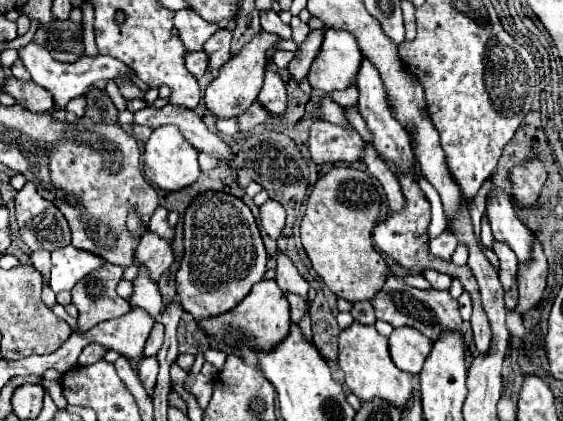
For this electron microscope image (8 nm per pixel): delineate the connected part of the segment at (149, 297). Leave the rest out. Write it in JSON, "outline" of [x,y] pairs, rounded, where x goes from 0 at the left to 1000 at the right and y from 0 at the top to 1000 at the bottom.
{"outline":[[[245,632],[245,656],[234,665],[238,694],[227,708],[234,732],[259,736],[274,760],[288,746],[288,698],[281,689],[281,670],[266,660],[266,646],[259,632]]]}

